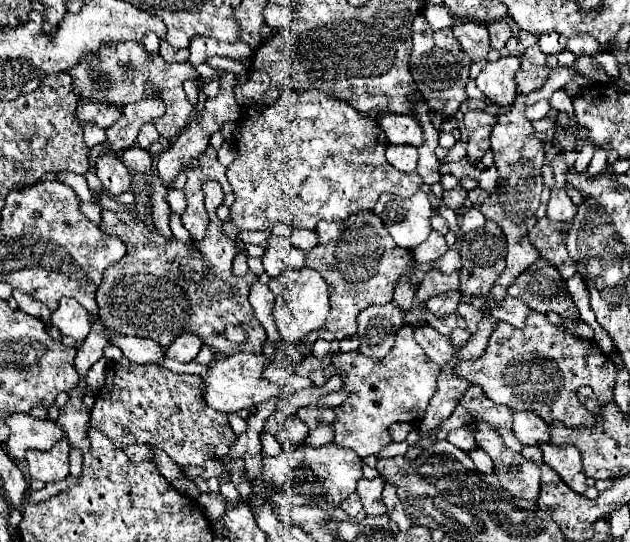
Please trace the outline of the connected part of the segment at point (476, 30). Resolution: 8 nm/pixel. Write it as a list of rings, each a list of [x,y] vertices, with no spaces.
[[[456,19],[452,25],[452,31],[454,31],[454,37],[460,41],[464,53],[470,55],[472,63],[482,61],[488,55],[490,41],[488,41],[488,29],[484,23]]]

